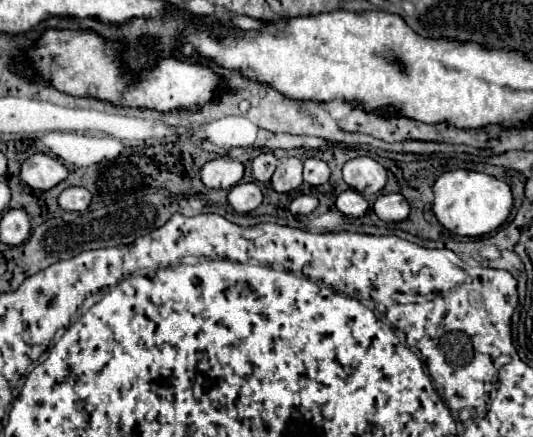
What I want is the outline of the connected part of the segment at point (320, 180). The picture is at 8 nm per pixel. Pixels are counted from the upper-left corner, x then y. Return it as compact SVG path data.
M308 159L304 163L304 181L310 185L324 185L330 177L330 167L322 159Z

